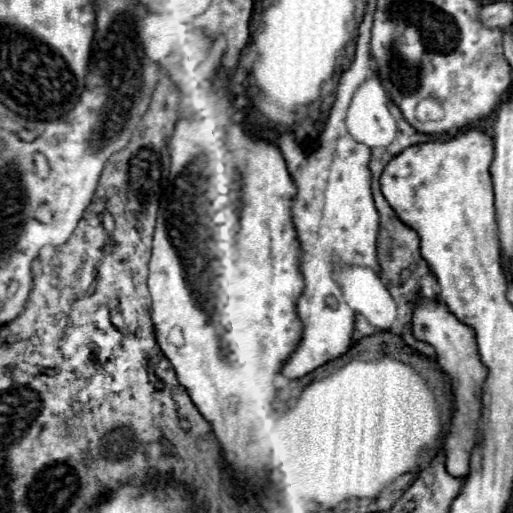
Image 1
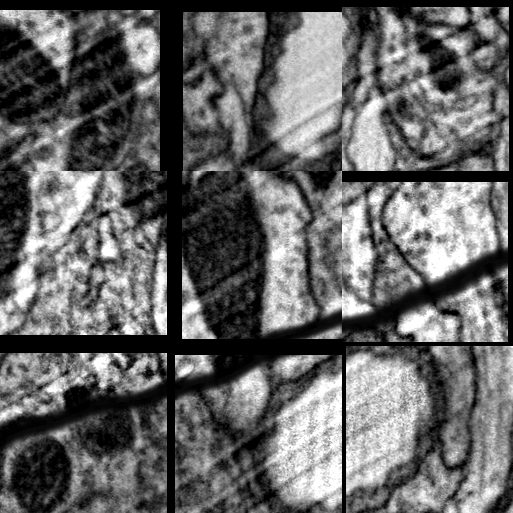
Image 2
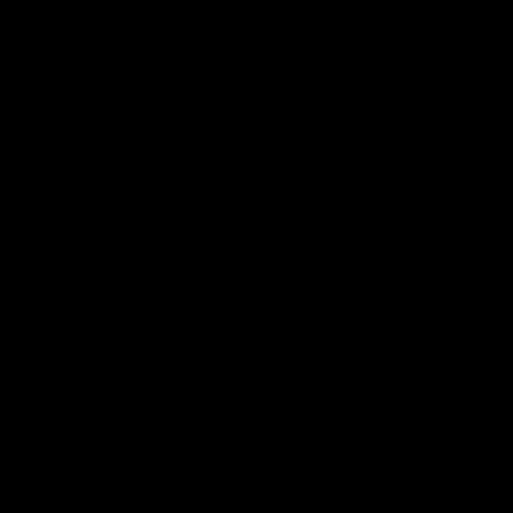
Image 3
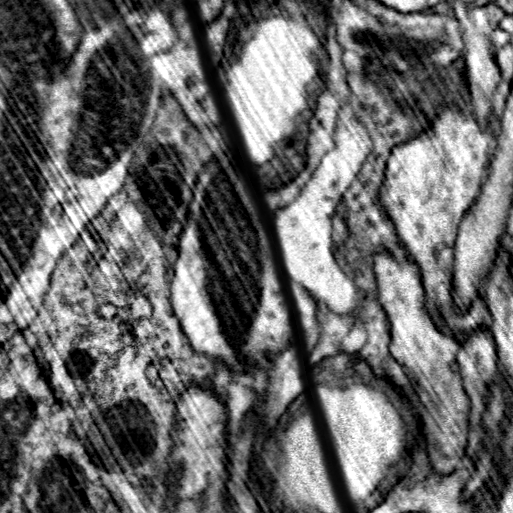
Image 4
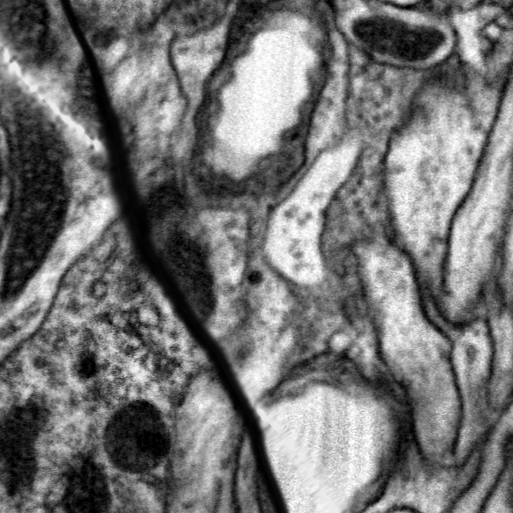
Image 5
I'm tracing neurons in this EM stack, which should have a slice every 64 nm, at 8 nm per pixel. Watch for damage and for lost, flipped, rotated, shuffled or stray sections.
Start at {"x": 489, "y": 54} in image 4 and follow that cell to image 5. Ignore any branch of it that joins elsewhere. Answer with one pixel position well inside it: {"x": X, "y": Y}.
{"x": 471, "y": 48}

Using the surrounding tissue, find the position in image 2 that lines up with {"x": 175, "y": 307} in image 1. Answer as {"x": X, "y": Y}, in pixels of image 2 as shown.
{"x": 192, "y": 321}

